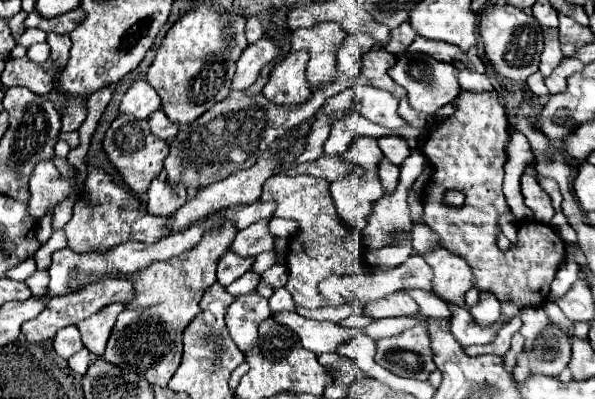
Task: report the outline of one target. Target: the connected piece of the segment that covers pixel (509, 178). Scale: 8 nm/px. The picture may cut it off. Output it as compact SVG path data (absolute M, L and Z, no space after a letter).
M514 133L510 143L506 145L506 165L504 165L504 197L510 205L516 219L532 219L532 211L524 205L520 193L520 177L526 167L532 167L530 145L524 135Z

